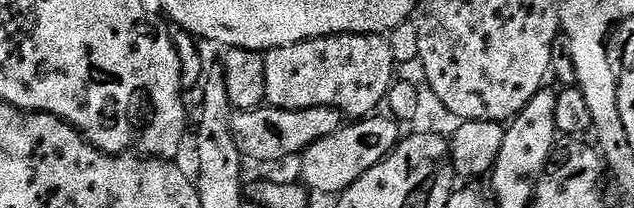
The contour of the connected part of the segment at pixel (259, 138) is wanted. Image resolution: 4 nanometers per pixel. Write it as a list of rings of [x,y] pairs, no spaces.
[[[263,104],[257,110],[239,110],[232,118],[232,132],[236,148],[243,159],[254,162],[282,162],[285,158],[297,159],[316,140],[332,136],[344,125],[342,111],[331,106],[317,106],[307,110],[278,110]]]

